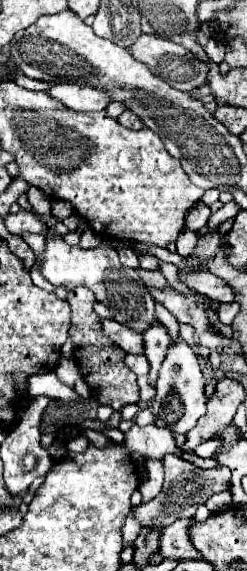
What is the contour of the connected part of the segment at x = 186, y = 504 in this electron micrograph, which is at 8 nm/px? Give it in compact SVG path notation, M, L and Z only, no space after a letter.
M166 454L164 456L164 477L165 483L168 484L168 490L164 488L154 500L132 508L134 520L138 520L142 524L142 528L150 526L150 522L166 528L166 526L170 526L170 522L176 522L180 518L194 518L196 508L200 504L204 504L210 494L226 490L226 486L230 482L230 470L226 466L202 470L202 468L196 468L192 462L186 462L184 458L176 456L176 454Z

